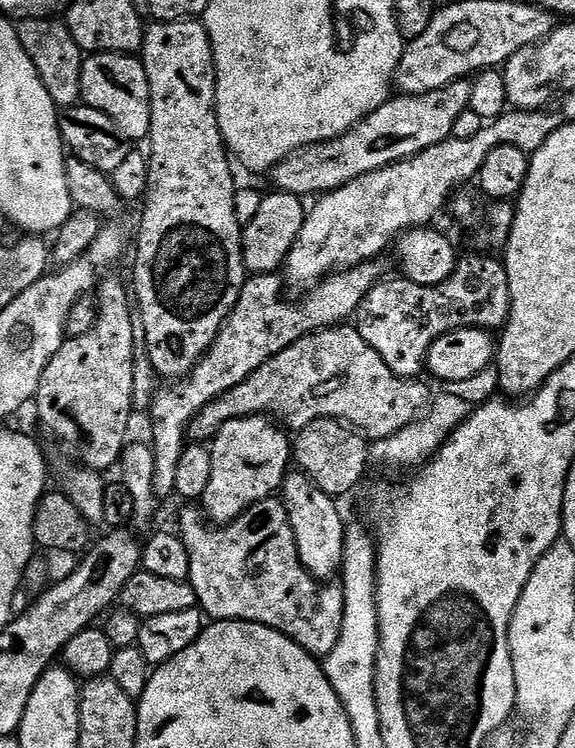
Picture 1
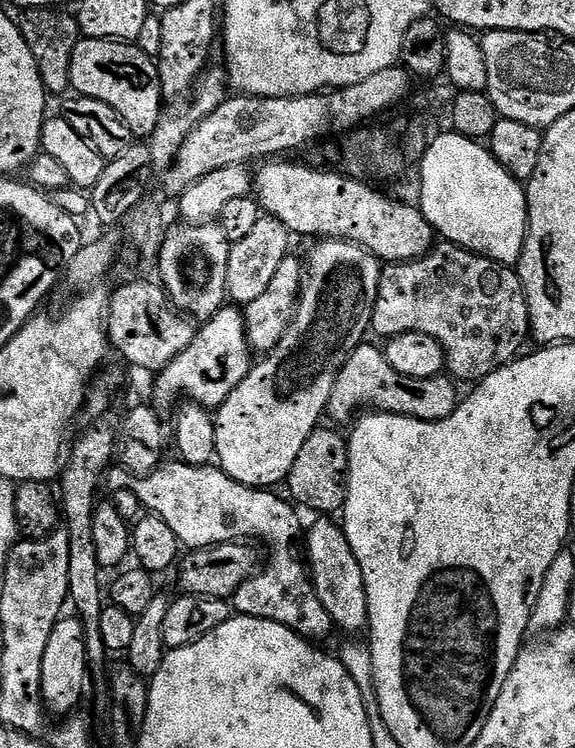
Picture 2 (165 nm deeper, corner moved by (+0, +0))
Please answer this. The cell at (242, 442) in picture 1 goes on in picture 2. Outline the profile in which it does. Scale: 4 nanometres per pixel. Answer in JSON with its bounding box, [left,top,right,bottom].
[214,240,382,490]

